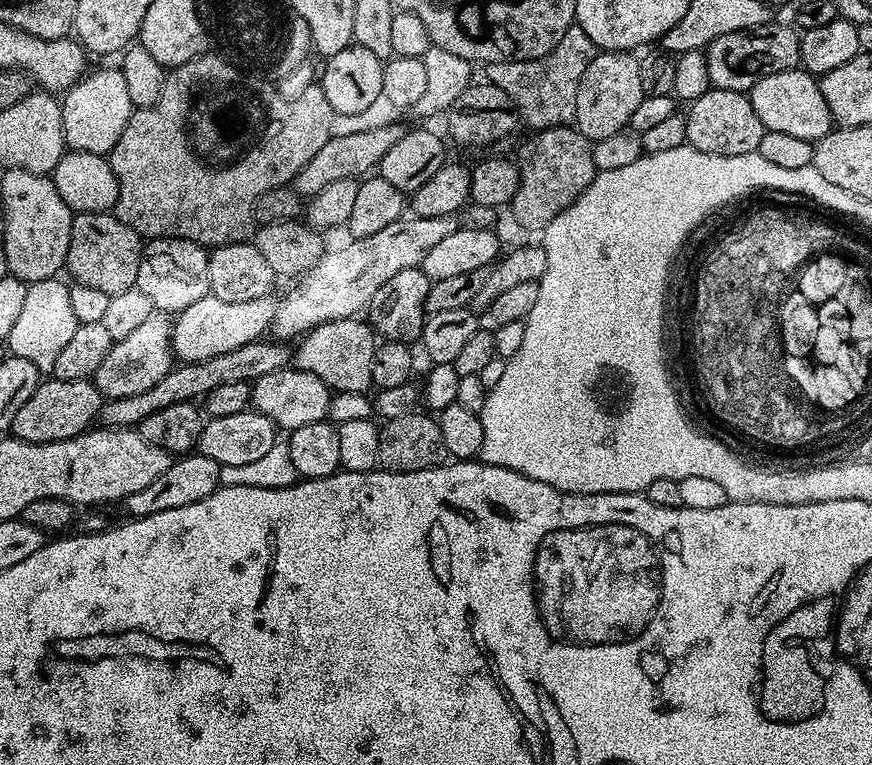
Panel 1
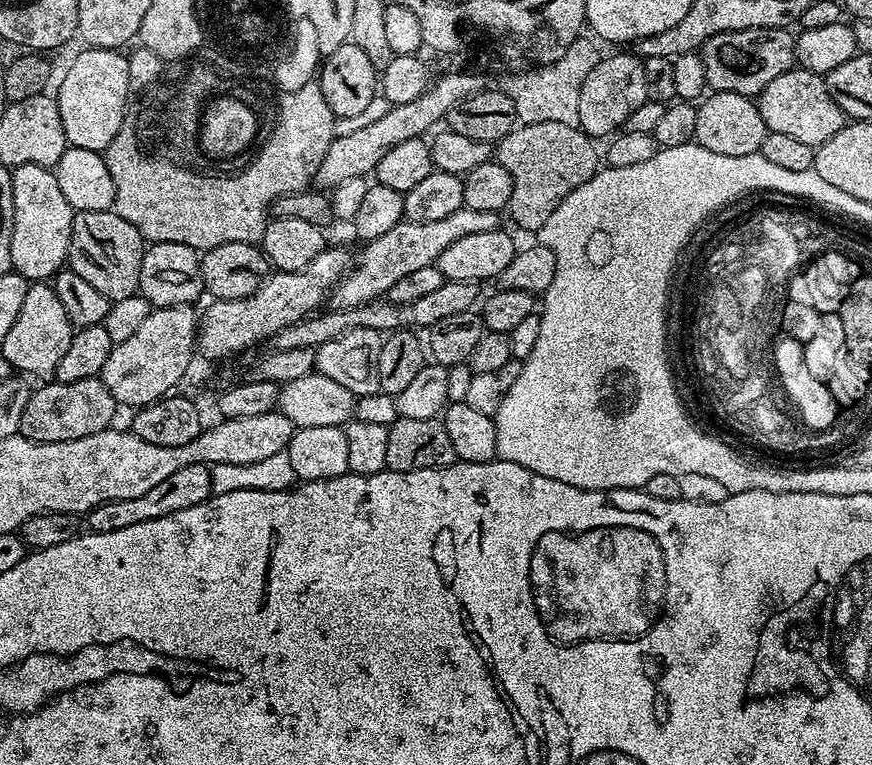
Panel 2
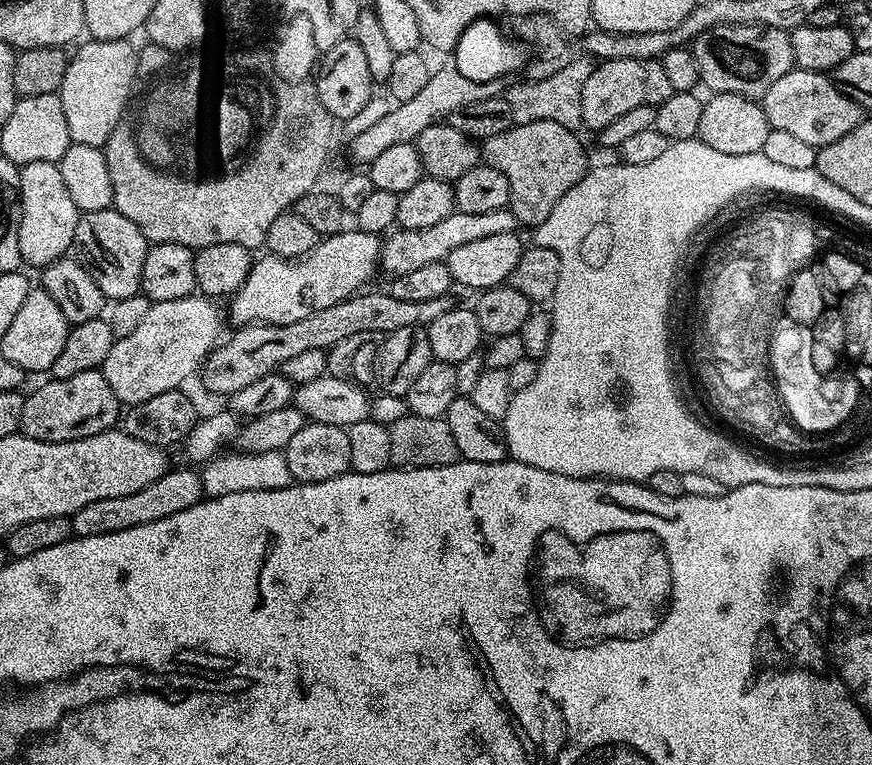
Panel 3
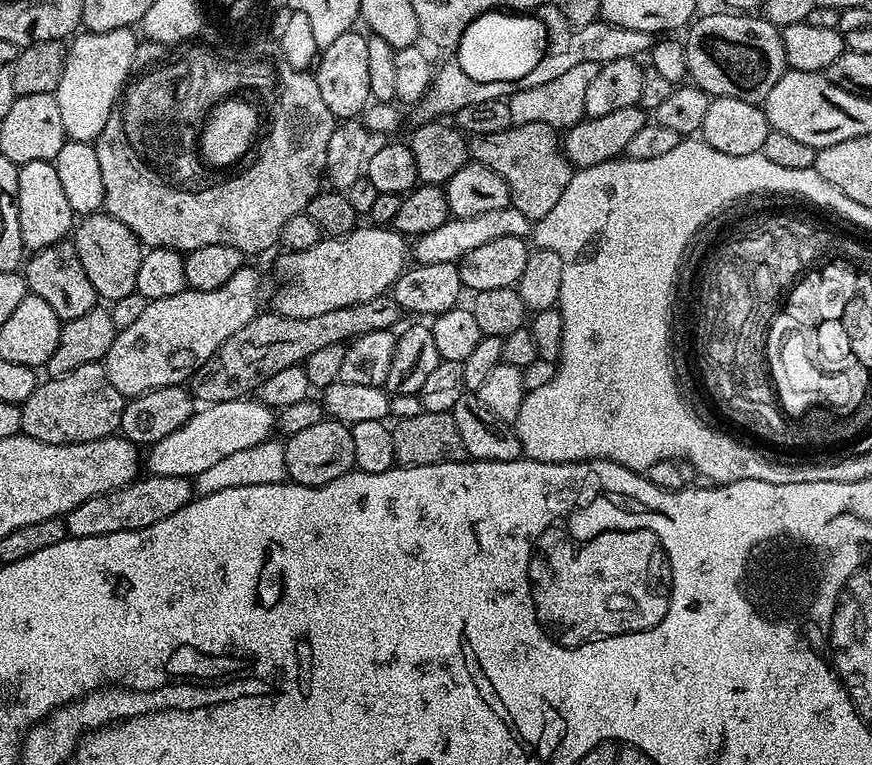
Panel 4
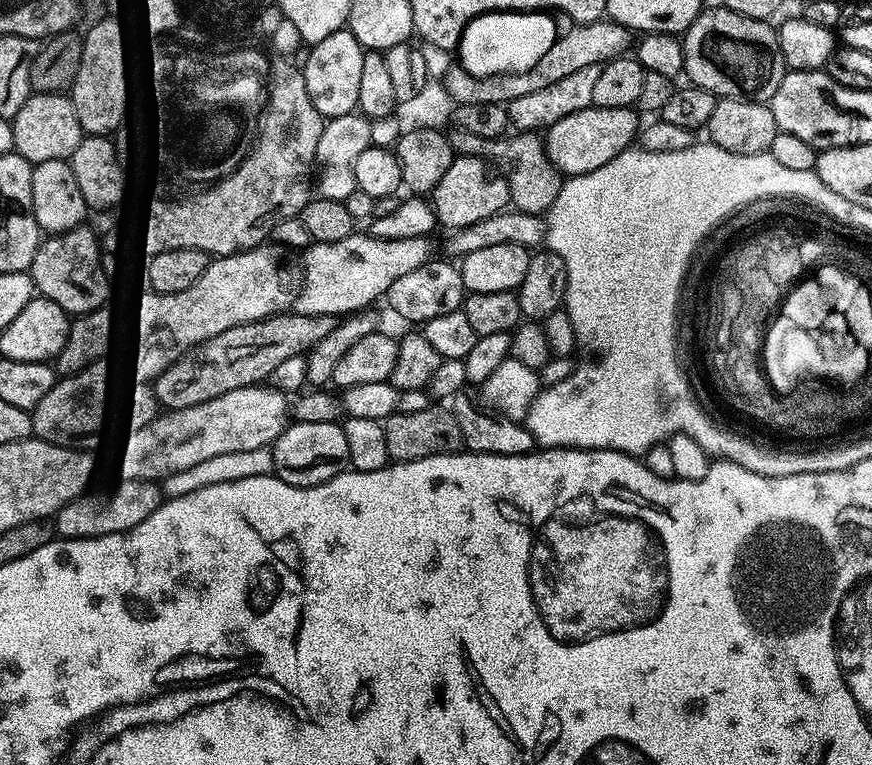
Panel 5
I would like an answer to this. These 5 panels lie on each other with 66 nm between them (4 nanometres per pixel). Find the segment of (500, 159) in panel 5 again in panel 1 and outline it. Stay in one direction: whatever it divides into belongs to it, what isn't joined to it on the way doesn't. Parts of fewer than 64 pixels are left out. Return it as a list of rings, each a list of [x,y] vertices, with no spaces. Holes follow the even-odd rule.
[[[575,127],[542,128],[531,133],[529,140],[519,141],[514,163],[520,171],[518,194],[510,205],[512,220],[528,232],[543,233],[544,228],[562,214],[594,182],[597,166],[592,153],[593,141]]]

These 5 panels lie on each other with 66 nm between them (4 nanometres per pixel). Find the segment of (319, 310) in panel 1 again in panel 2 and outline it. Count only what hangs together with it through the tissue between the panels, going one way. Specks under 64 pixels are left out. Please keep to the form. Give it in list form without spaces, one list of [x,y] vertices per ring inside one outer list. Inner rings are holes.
[[[466,207],[454,210],[454,214],[449,214],[448,217],[441,218],[438,222],[410,222],[403,219],[398,226],[394,226],[394,230],[386,230],[386,234],[382,234],[382,238],[369,240],[361,247],[364,249],[361,250],[360,257],[357,260],[355,257],[354,263],[332,289],[330,300],[333,301],[331,303],[342,308],[353,308],[371,300],[381,299],[391,290],[394,282],[402,282],[402,278],[406,278],[406,274],[414,274],[423,268],[433,267],[438,254],[442,254],[442,250],[446,250],[446,246],[450,246],[453,242],[458,242],[458,238],[467,238],[469,234],[482,234],[482,230],[499,228],[502,224],[500,219],[502,219],[502,216],[499,212],[470,210]]]

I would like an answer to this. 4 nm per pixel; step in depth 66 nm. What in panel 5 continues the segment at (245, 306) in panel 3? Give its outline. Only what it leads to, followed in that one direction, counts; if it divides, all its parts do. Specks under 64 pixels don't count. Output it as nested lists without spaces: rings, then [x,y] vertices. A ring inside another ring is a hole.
[[[353,234],[329,244],[313,243],[302,263],[302,283],[295,311],[311,316],[344,318],[375,305],[379,301],[376,299],[379,296],[381,299],[402,274],[418,270],[418,266],[430,259],[428,243],[425,238],[379,240],[371,234]]]

